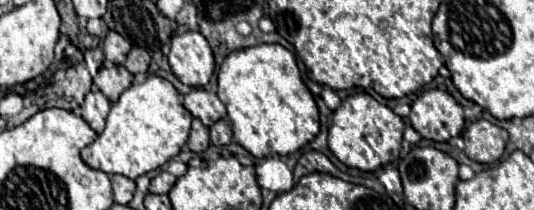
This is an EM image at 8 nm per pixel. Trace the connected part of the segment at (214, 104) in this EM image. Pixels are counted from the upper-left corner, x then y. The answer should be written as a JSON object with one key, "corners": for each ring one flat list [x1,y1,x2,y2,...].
{"corners":[[192,89,184,97,184,107,192,113,192,117,200,119,206,127,214,125,218,119,226,115,226,107,216,97,216,93,206,91,206,89]]}

